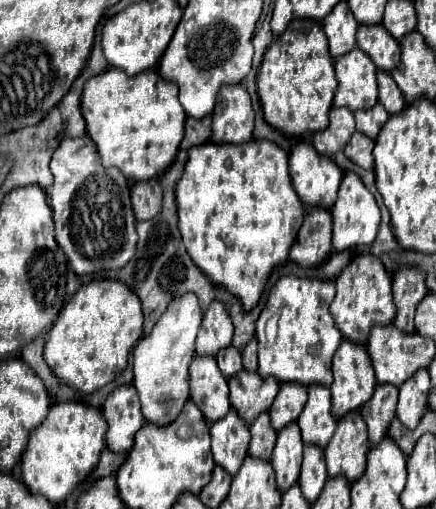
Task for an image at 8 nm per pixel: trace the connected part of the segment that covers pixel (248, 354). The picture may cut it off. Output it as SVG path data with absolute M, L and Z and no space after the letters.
M251 339L241 353L243 353L243 367L247 371L257 371L257 339Z

